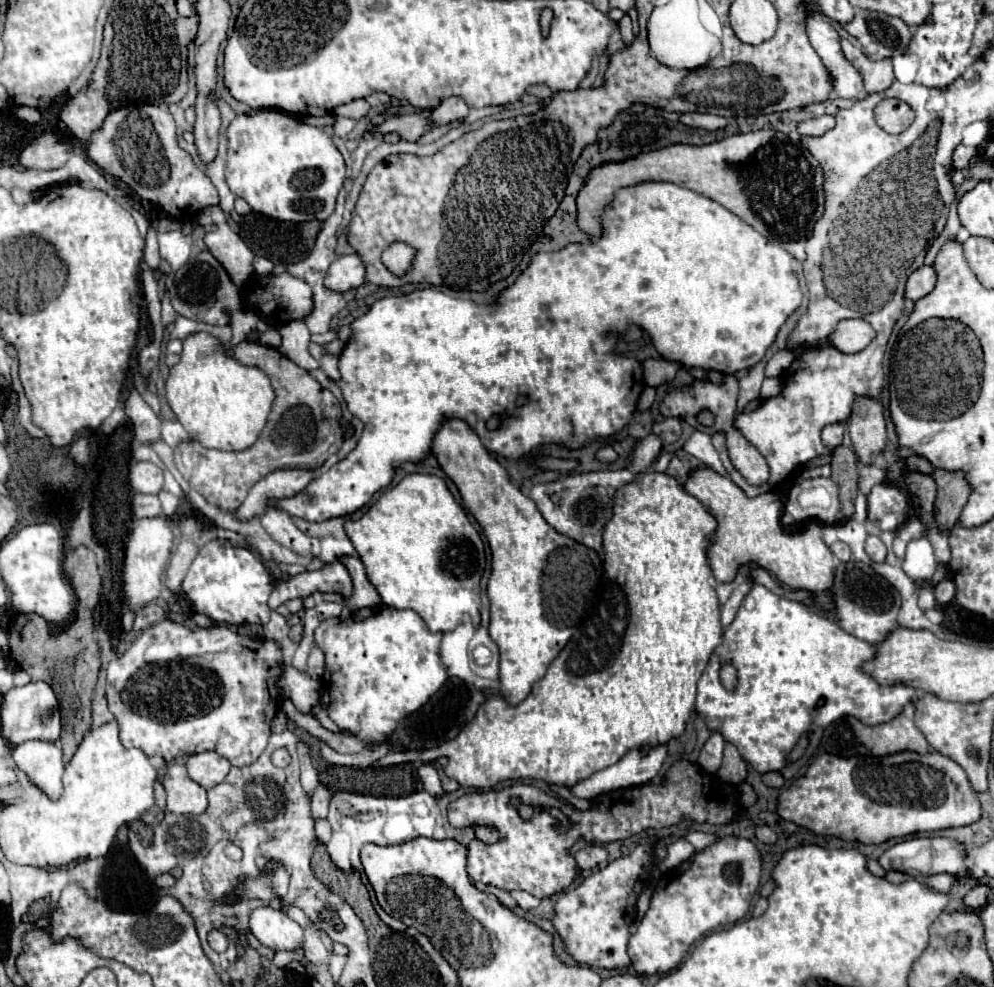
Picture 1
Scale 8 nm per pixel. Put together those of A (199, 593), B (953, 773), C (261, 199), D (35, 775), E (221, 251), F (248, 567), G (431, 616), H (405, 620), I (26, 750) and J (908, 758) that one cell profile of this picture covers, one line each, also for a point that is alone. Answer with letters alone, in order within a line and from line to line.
A F
B J
C
D I
E
G
H

